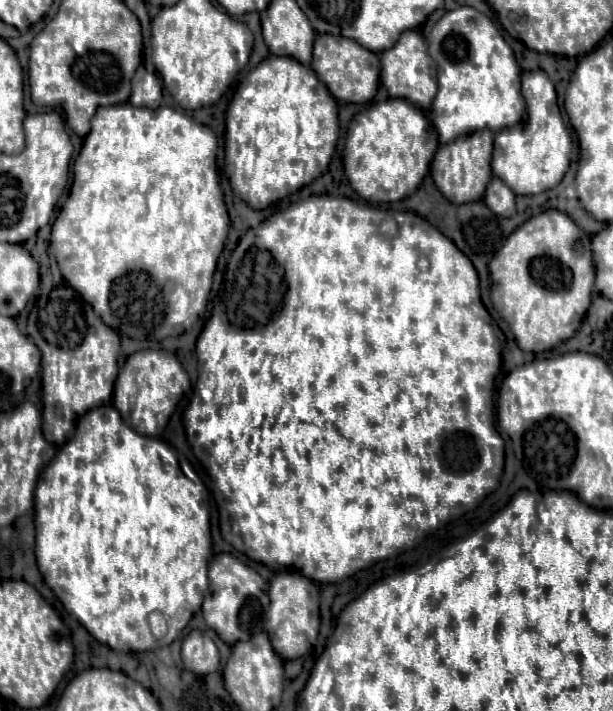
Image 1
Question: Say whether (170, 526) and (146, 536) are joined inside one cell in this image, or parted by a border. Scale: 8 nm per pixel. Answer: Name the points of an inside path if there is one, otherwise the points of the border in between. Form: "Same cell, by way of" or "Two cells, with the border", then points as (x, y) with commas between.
Same cell, by way of (160, 513), (137, 519)

